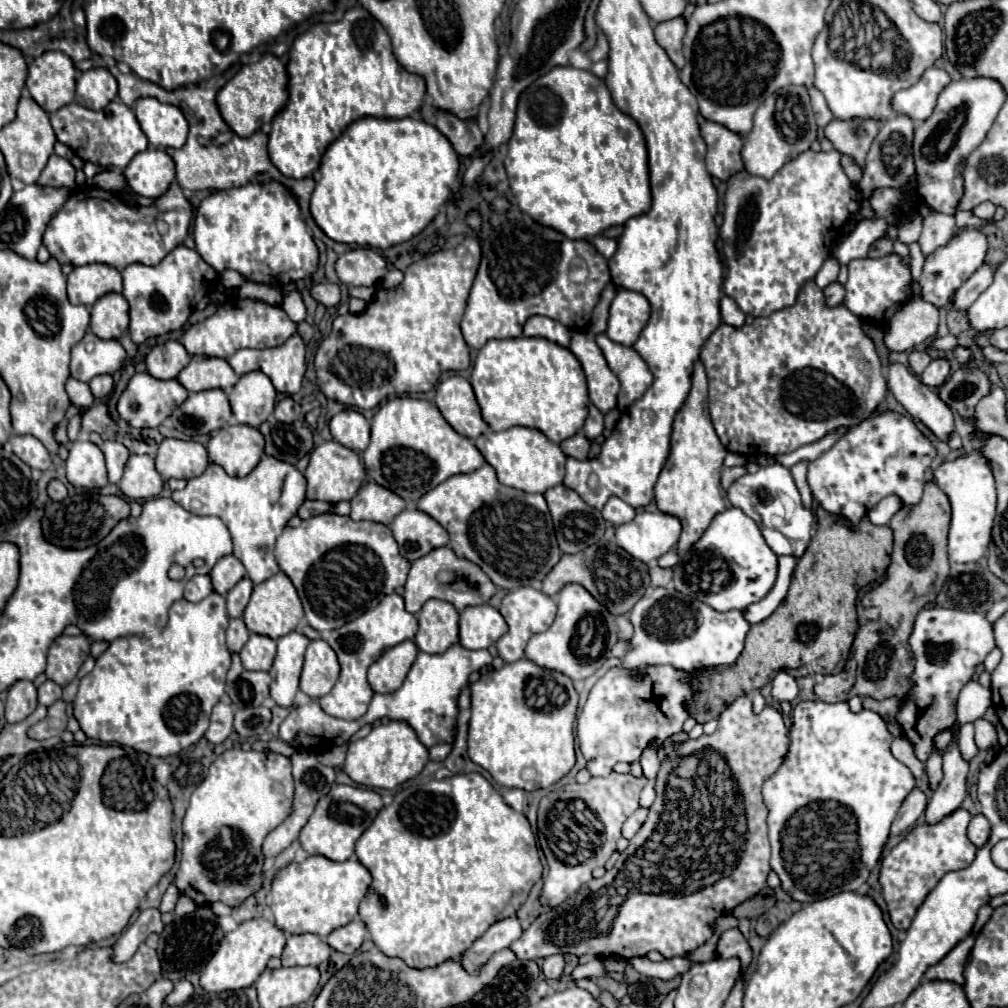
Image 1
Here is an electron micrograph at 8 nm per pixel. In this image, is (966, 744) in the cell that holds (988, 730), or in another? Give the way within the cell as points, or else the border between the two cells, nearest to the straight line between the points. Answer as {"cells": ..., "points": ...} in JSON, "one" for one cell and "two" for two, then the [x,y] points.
{"cells":"two","points":[[972,724],[973,727],[975,727],[974,740],[976,746],[979,748],[979,751]]}

